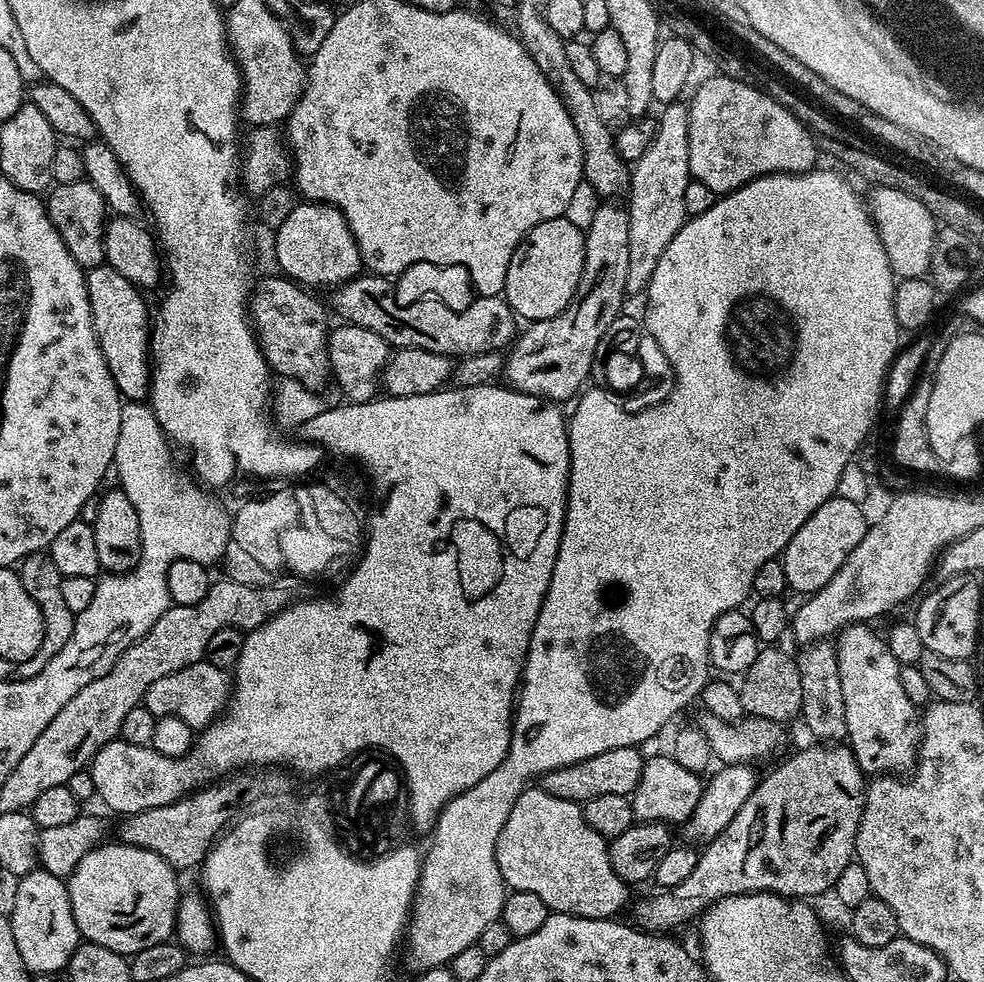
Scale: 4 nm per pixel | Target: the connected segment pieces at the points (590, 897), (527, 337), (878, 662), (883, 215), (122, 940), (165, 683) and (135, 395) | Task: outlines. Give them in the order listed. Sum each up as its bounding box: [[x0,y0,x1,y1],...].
[[498,786,630,920],[502,203,630,402],[834,622,922,778],[870,187,938,280],[66,842,182,958],[142,659,230,730],[86,262,150,402]]

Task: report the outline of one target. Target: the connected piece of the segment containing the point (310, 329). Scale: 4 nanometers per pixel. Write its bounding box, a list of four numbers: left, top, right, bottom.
[250,274,330,390]

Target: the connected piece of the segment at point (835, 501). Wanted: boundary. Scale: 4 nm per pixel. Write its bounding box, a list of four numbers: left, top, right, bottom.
[780,495,868,596]

